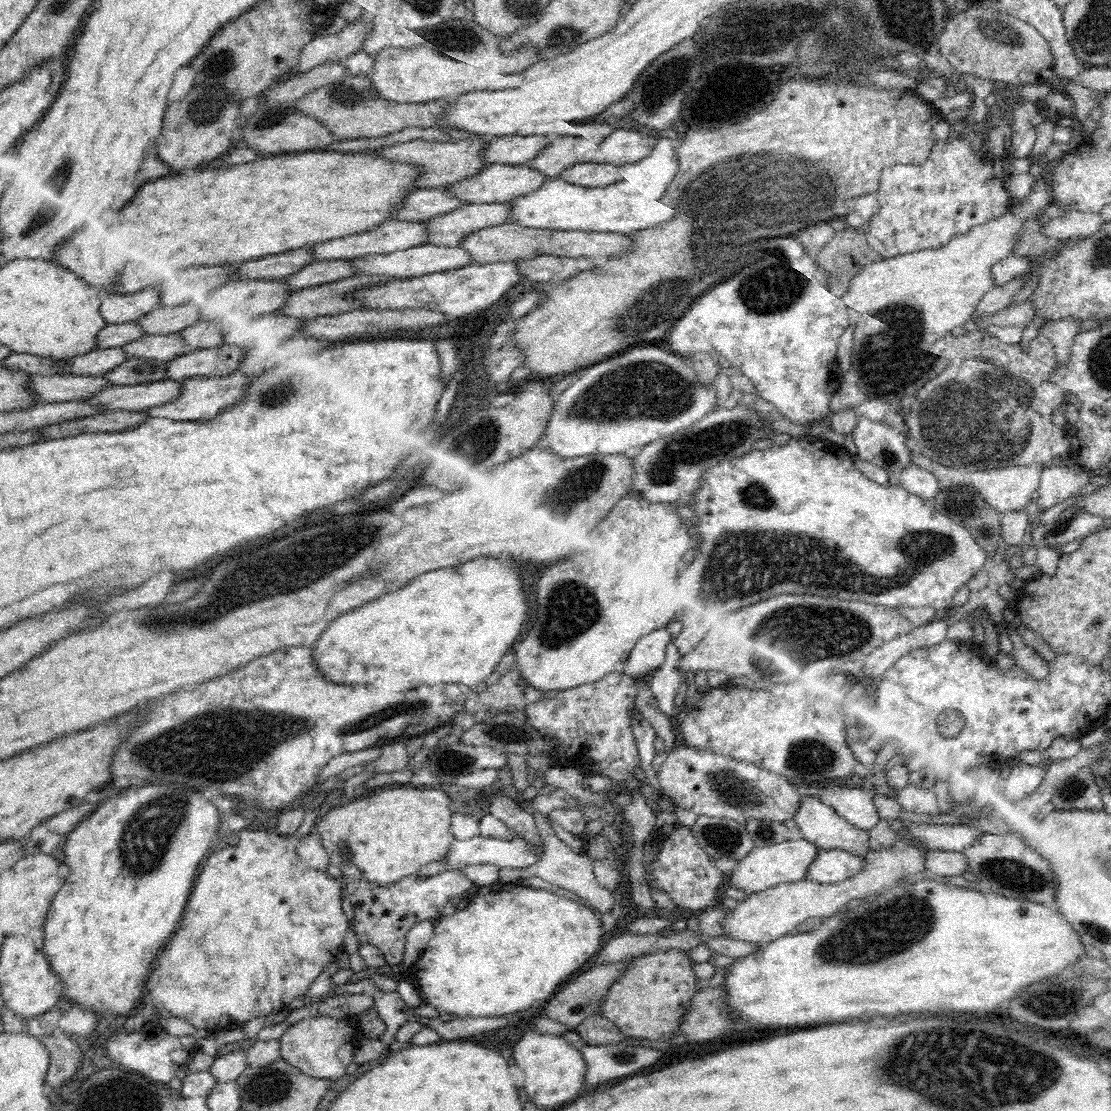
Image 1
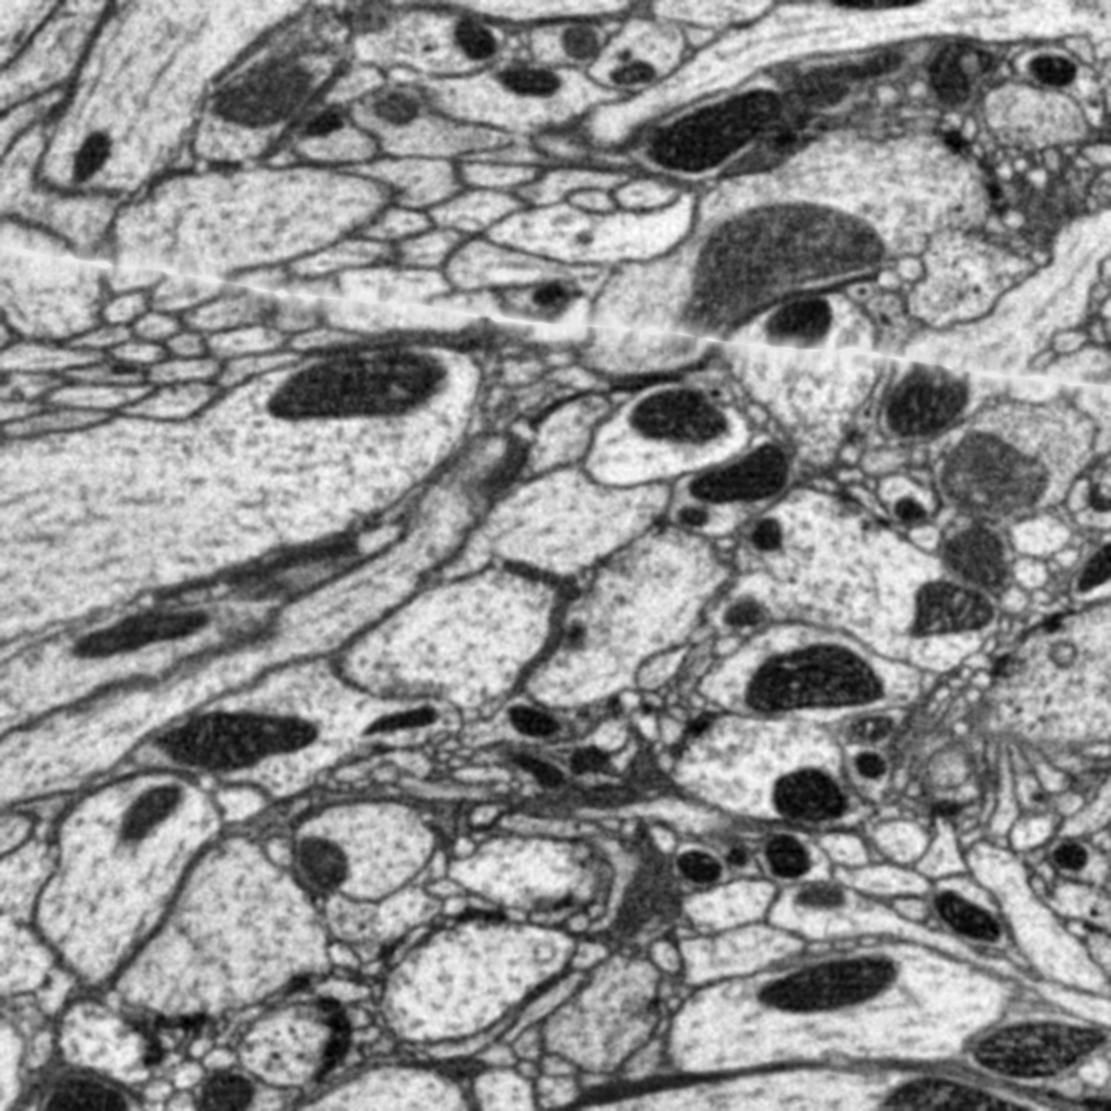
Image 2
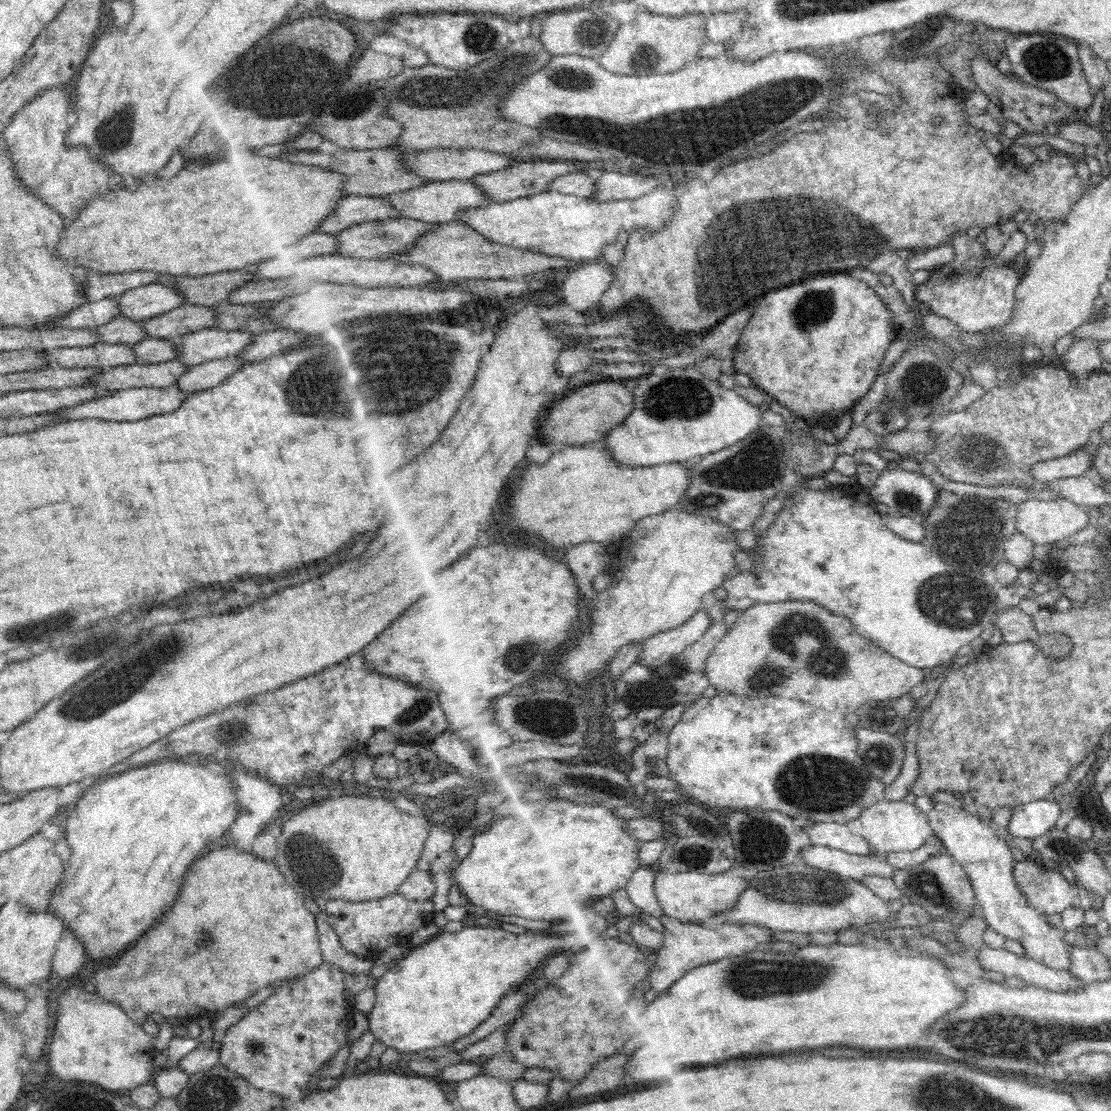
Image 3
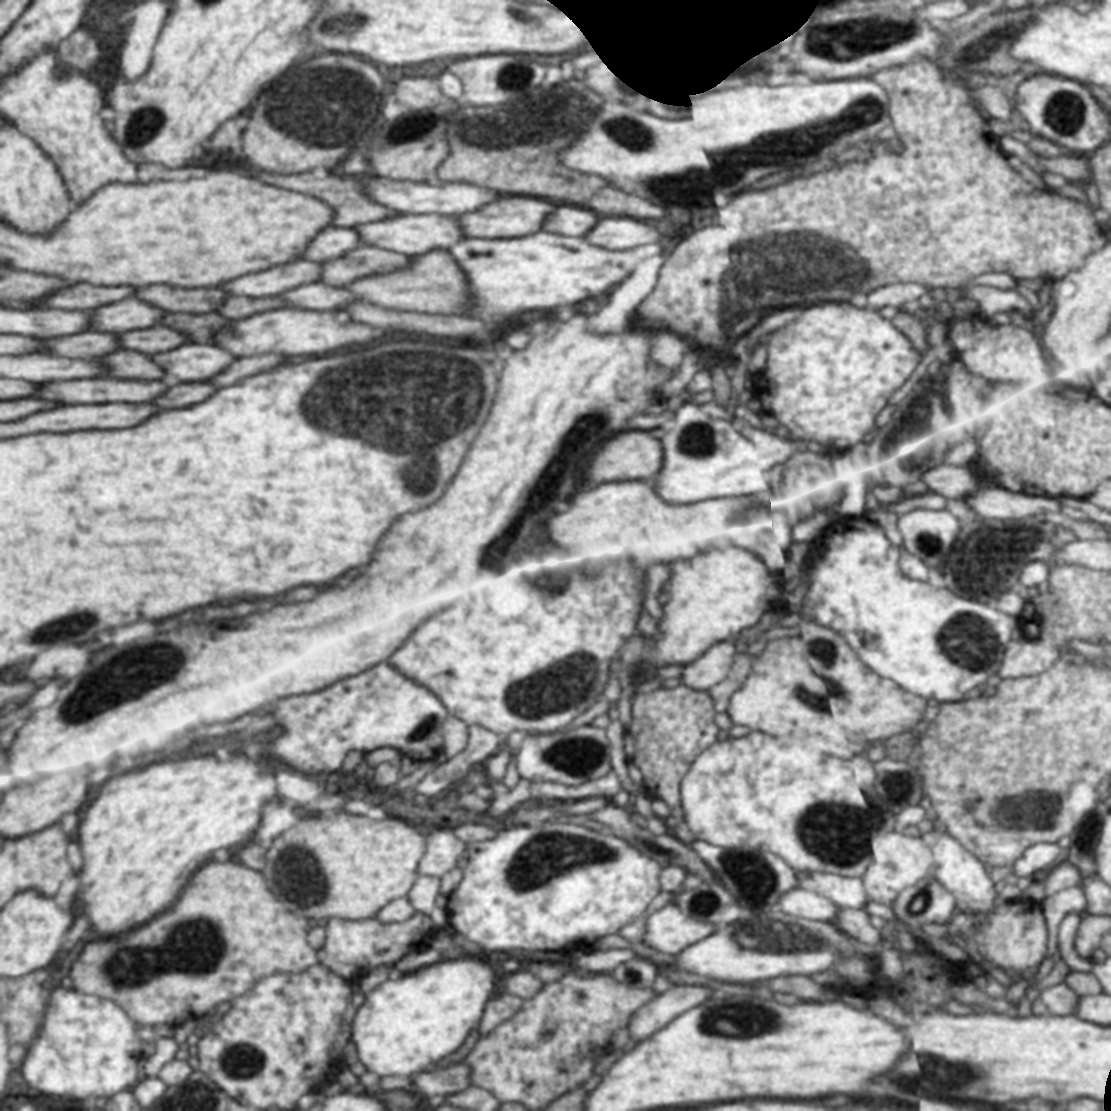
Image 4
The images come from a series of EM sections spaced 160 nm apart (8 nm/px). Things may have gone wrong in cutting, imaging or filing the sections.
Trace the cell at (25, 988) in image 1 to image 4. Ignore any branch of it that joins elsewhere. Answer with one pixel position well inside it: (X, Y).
(26, 936)

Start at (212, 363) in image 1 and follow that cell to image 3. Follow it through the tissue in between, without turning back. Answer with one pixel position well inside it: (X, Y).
(164, 375)

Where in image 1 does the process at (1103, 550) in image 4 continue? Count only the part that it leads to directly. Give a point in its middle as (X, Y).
(1008, 490)

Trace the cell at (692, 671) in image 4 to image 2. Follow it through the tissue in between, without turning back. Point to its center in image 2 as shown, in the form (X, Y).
(656, 672)

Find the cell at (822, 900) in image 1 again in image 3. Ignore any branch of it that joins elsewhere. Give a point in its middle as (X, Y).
(687, 946)

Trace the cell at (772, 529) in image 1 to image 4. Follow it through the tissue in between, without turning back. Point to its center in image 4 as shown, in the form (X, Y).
(939, 646)

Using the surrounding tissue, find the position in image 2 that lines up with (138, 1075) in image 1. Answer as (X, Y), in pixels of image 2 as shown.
(106, 1077)

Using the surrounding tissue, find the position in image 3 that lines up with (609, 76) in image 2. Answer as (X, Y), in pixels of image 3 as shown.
(612, 71)

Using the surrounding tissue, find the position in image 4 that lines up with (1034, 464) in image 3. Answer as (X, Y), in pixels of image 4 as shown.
(1049, 510)

